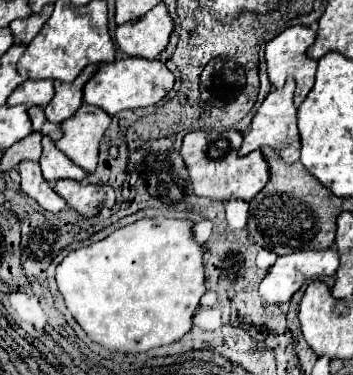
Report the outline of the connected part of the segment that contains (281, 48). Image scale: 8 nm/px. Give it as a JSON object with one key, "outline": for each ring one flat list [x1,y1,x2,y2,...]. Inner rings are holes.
{"outline":[[291,26,287,30,283,30,279,36,275,36,267,48,265,48,265,58,267,58,267,74,269,80,275,88,281,88,287,80,287,76,295,76,297,88,295,88,295,106,299,106,307,94,313,88,313,80,315,80,315,70,317,70,317,60,307,58,307,48,315,42,315,32,309,26]]}

